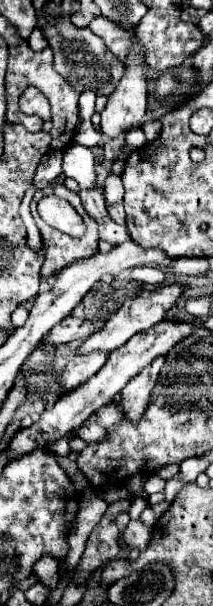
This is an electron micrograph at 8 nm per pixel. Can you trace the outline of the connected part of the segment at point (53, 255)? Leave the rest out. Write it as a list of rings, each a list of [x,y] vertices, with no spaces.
[[[36,193],[34,199],[32,199],[32,217],[36,219],[36,225],[40,229],[42,249],[44,249],[44,255],[46,255],[40,273],[42,273],[42,277],[50,277],[50,275],[56,275],[62,267],[70,265],[72,261],[90,257],[98,251],[98,223],[84,209],[80,209],[80,215],[84,217],[86,227],[88,227],[86,235],[80,237],[80,239],[74,239],[66,233],[60,233],[58,229],[46,225],[36,211],[36,205],[42,199],[42,195],[44,193]]]

